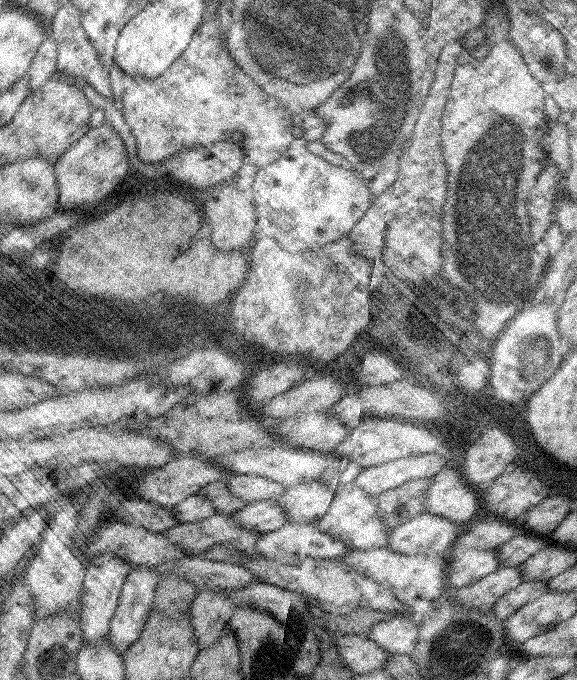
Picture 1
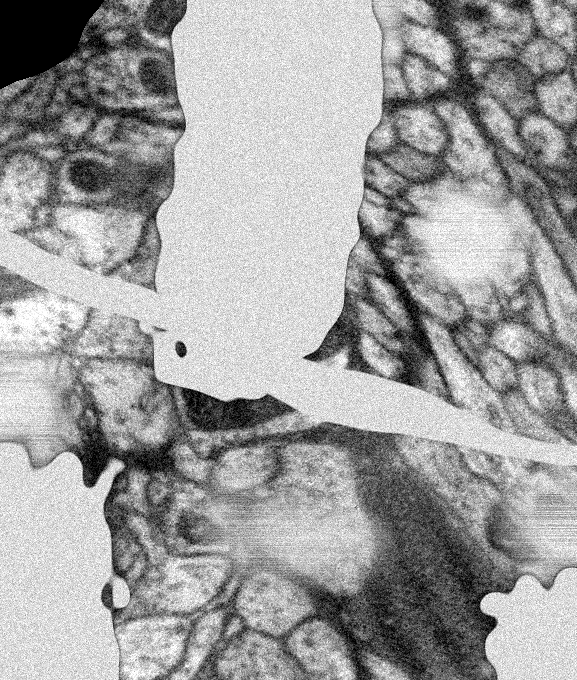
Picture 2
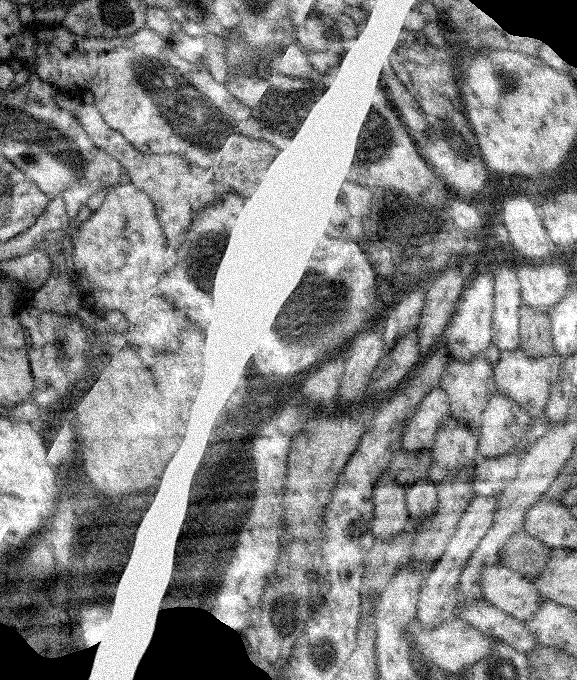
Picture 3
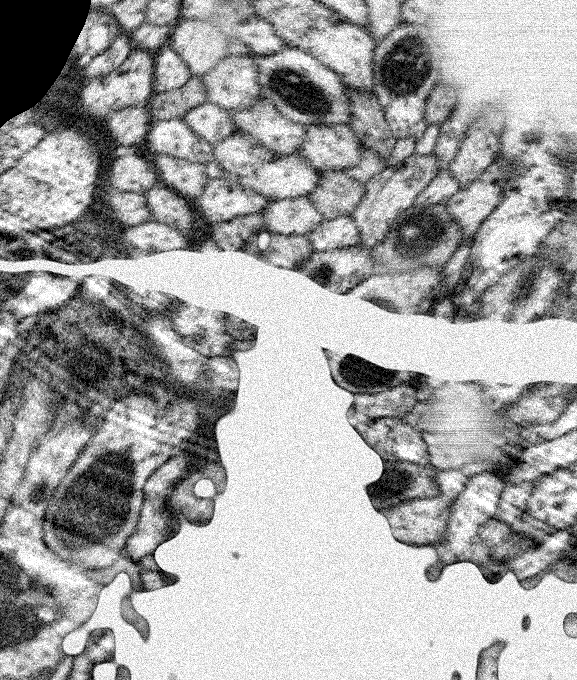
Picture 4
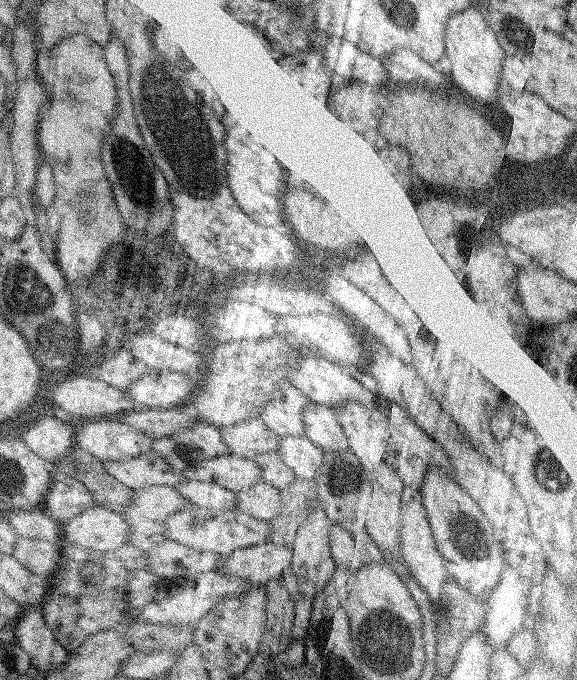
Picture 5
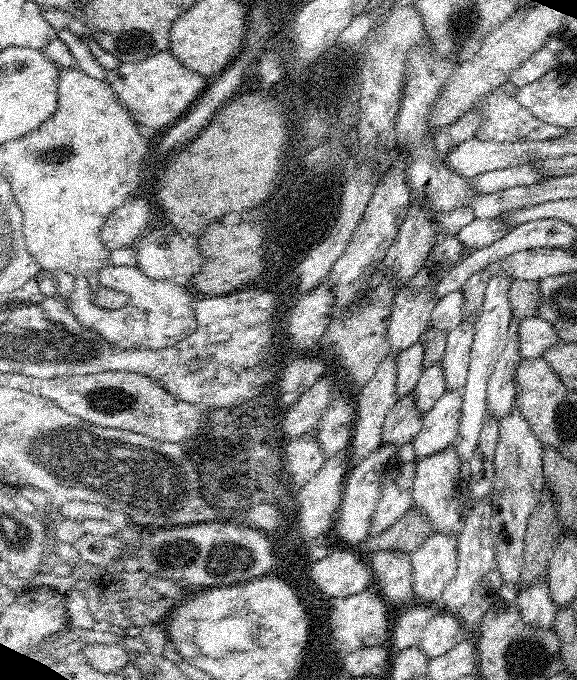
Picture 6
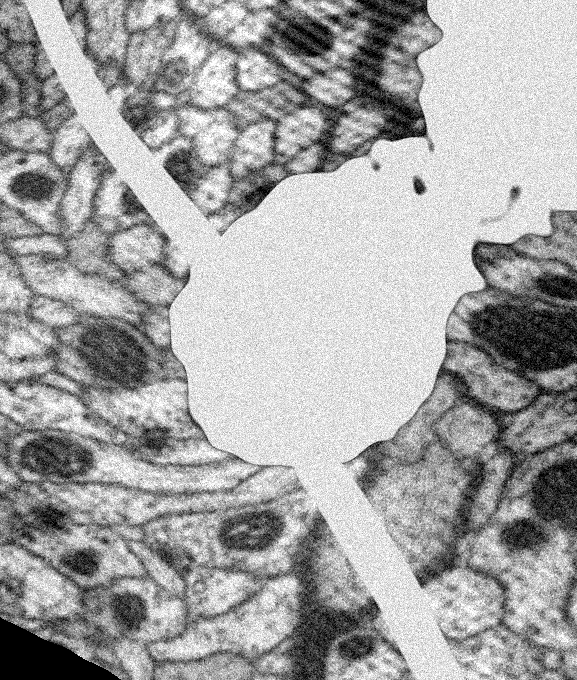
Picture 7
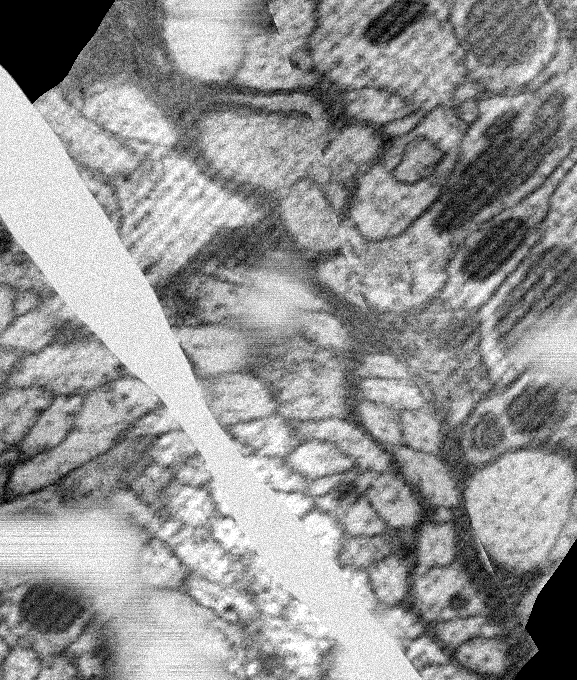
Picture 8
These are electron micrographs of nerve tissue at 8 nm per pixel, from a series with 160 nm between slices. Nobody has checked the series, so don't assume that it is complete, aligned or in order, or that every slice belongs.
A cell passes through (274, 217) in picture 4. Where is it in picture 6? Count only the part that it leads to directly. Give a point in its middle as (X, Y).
(411, 362)

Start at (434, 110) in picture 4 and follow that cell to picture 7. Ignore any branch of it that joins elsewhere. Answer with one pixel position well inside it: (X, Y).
(7, 221)

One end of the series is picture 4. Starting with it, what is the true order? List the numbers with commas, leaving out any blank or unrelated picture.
4, 7, 5, 8, 6, 1, 3, 2

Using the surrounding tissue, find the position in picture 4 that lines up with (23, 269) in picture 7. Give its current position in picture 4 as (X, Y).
(450, 137)

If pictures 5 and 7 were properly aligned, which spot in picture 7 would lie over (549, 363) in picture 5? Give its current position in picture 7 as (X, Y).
(154, 576)

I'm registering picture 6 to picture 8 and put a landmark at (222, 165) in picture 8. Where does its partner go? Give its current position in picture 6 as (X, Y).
(259, 152)

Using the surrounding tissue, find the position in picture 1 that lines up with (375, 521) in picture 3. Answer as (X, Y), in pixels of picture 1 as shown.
(140, 492)

